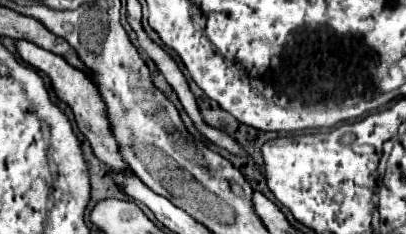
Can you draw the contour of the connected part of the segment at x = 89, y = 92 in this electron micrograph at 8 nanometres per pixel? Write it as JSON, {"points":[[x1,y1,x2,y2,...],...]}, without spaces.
{"points":[[17,41,17,51,19,51,21,59,23,59,27,65,31,65,31,67,35,67,35,69,47,73,47,77,53,81,53,87,55,87,57,97,59,97,61,101,65,101,65,103,73,109,77,127,79,127,79,131,89,139,89,143,91,143,95,155,97,155,107,167,111,167,113,171,119,171,119,173,121,173,121,171,127,171,129,165,127,165,127,161,123,159,123,155,119,153,119,143,117,143,117,139,115,139,115,135,113,135,113,131,111,131,111,123,109,123,109,117,107,117,107,105,103,105,103,99,101,99,99,91,95,89,95,83,93,83,87,75,83,75,83,71,71,67,63,57,59,57,59,55,55,55,55,53,47,53,45,49,35,47,33,43]]}

